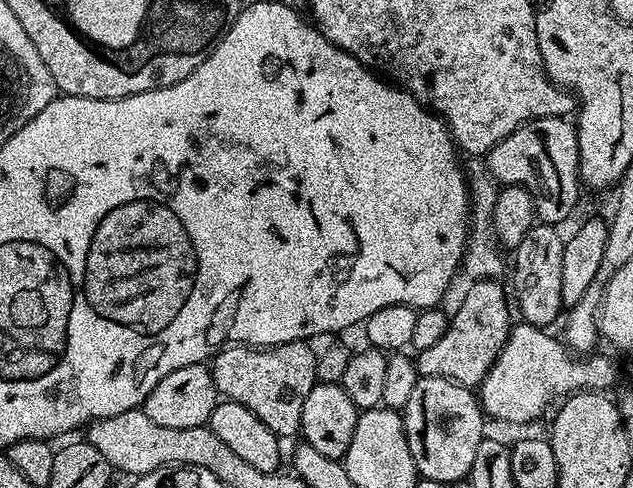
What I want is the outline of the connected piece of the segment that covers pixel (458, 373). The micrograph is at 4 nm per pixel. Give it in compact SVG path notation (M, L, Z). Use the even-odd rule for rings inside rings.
M494 279L475 281L468 286L470 289L462 295L457 310L449 317L449 326L447 331L443 331L443 339L416 354L417 372L420 376L442 377L460 385L480 386L509 338L511 301L507 296L506 286L504 289L501 283Z

